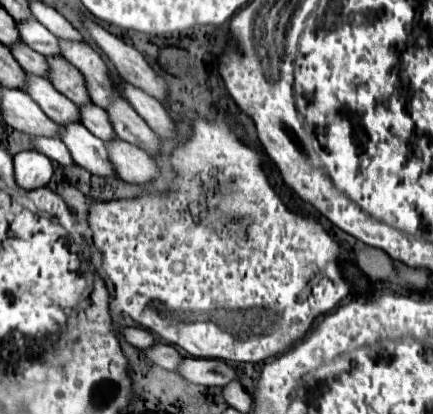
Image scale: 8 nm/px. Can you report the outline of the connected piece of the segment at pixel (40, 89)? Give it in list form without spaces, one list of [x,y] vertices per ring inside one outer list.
[[[28,74],[26,92],[36,100],[44,114],[60,126],[70,124],[70,120],[78,120],[78,106],[60,94],[46,78]]]

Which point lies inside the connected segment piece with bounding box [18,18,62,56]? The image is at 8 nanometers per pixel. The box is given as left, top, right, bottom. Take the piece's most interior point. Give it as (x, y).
(33, 33)

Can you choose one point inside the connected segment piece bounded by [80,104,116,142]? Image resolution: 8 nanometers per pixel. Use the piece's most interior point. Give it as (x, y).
(94, 118)

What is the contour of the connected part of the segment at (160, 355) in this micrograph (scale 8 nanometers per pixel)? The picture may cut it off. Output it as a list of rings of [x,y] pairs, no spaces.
[[[156,344],[154,348],[146,350],[146,356],[154,364],[158,364],[158,366],[162,366],[166,370],[178,370],[178,366],[182,362],[180,352],[174,346],[170,346],[170,344]]]

